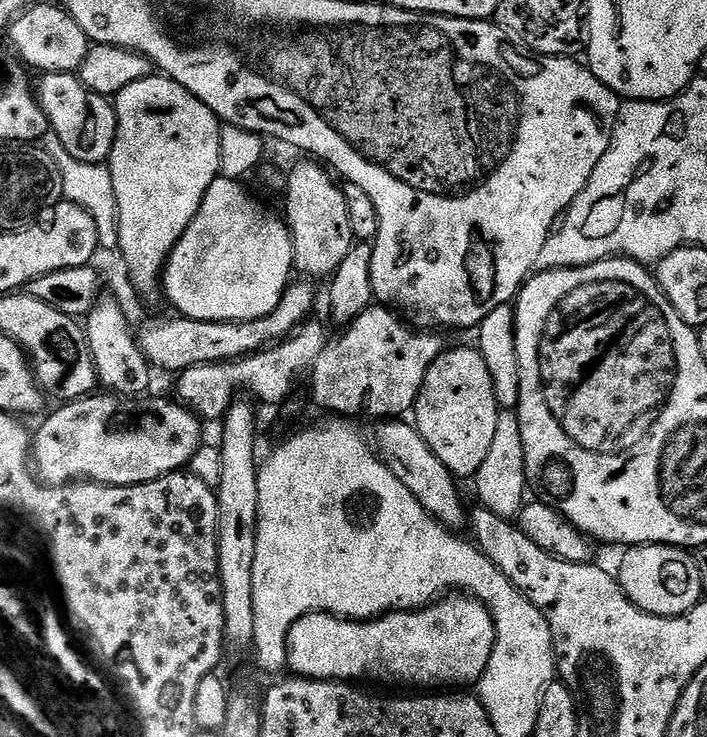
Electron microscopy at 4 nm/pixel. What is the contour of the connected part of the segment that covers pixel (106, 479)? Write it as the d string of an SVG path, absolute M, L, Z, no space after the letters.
M93 394L82 400L61 403L57 412L49 411L43 417L44 425L34 432L30 440L30 464L36 479L45 486L91 482L125 488L187 469L196 451L202 447L200 417L175 399L148 399L129 402L111 394Z

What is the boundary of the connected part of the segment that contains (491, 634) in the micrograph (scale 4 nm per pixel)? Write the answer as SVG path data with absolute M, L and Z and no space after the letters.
M448 594L428 605L427 608L417 608L411 612L387 612L384 616L377 616L375 620L346 620L339 616L331 616L329 612L311 612L294 626L288 635L288 668L297 677L306 680L334 680L337 682L360 682L356 680L377 680L380 684L405 684L408 690L464 690L467 684L479 685L480 676L486 670L490 662L490 654L494 650L496 641L496 628L492 624L492 618L488 614L488 607L473 600L467 594Z

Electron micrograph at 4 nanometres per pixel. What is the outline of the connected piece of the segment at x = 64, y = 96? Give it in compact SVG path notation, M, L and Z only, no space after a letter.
M49 72L41 75L40 88L38 84L38 99L40 108L46 114L51 132L58 134L62 146L70 150L70 158L78 158L78 162L103 164L112 155L116 146L116 105L102 94L94 94L81 82L79 75L71 72Z

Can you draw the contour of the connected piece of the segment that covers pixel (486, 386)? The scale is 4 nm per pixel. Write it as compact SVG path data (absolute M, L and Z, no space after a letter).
M449 347L447 350L441 352L440 357L430 366L430 370L426 370L426 378L422 382L422 390L416 399L414 423L418 431L422 434L422 438L426 438L426 446L430 446L430 450L434 450L434 454L438 454L438 459L444 463L446 470L450 470L452 475L457 478L463 478L463 476L472 478L475 477L480 467L486 462L486 454L490 454L490 442L494 442L494 430L498 427L498 418L502 409L494 398L494 382L490 382L490 370L486 370L486 358L482 358L479 347L451 348Z

